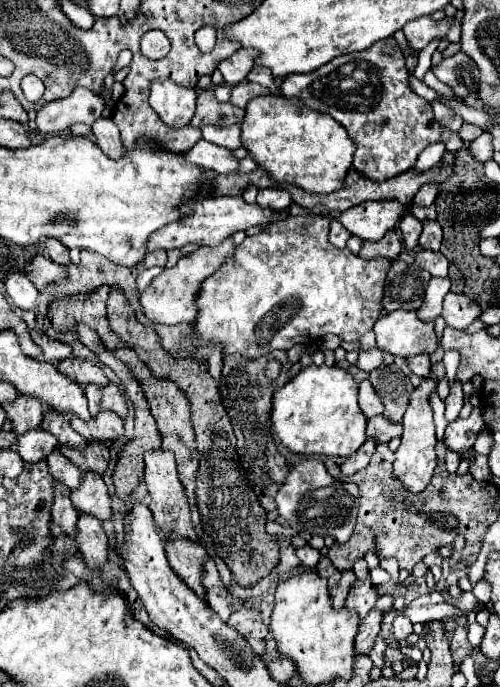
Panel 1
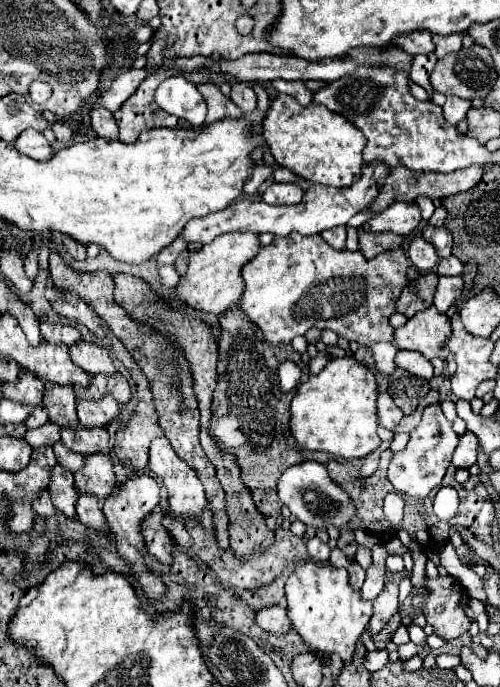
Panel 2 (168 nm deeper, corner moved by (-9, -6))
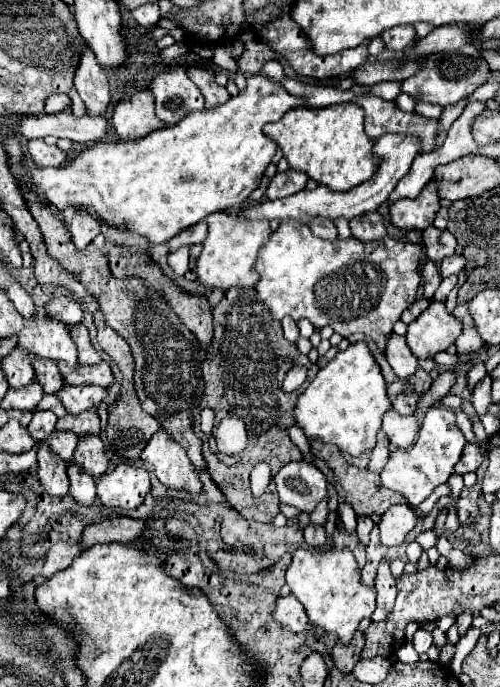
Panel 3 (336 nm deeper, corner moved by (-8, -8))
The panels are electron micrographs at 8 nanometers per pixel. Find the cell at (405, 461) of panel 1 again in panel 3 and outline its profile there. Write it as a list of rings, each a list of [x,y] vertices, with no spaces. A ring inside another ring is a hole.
[[[430,407],[426,413],[426,419],[422,423],[422,429],[418,433],[418,439],[410,451],[406,449],[396,449],[390,453],[388,463],[380,471],[382,483],[398,491],[400,495],[406,497],[408,505],[420,505],[438,485],[446,483],[448,477],[454,473],[454,467],[462,455],[462,449],[466,445],[466,439],[462,431],[456,425],[456,415],[452,409],[446,407]]]

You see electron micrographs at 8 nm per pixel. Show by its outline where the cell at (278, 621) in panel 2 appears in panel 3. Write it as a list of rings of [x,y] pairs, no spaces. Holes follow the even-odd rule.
[[[286,595],[278,599],[274,619],[282,623],[288,631],[294,631],[294,633],[300,633],[310,627],[310,621],[306,619],[306,611],[302,603],[294,599],[294,595]]]

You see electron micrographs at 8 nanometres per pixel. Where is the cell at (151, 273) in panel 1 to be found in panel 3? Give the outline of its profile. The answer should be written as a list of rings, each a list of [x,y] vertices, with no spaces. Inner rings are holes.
[[[180,247],[176,253],[170,253],[168,263],[176,275],[184,275],[188,271],[188,259],[190,259],[190,247]]]

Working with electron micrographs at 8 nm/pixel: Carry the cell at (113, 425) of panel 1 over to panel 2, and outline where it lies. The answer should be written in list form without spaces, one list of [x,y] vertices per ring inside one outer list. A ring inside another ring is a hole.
[[[103,397],[99,401],[79,401],[77,403],[79,423],[87,429],[107,427],[119,417],[119,403],[113,397]]]

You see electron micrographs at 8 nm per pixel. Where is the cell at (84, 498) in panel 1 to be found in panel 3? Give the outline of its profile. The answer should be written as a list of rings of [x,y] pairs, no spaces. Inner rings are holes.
[[[84,435],[78,439],[78,447],[74,451],[74,461],[92,477],[100,477],[108,471],[110,463],[104,453],[104,445],[98,435]]]

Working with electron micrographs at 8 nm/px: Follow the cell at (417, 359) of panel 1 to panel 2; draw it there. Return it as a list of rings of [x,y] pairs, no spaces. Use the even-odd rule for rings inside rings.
[[[399,351],[397,357],[395,357],[395,363],[397,367],[417,375],[417,377],[423,377],[423,379],[431,379],[433,377],[433,365],[431,361],[427,361],[421,353],[417,351]]]

